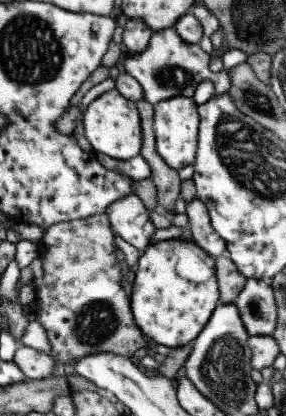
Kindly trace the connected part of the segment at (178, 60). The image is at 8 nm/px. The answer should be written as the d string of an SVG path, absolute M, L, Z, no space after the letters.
M168 27L152 33L146 48L133 54L123 54L122 67L124 73L130 75L143 90L143 99L152 105L167 98L188 97L203 81L210 81L214 94L222 95L230 88L229 70L214 67L209 55L204 53L197 44L186 44Z

